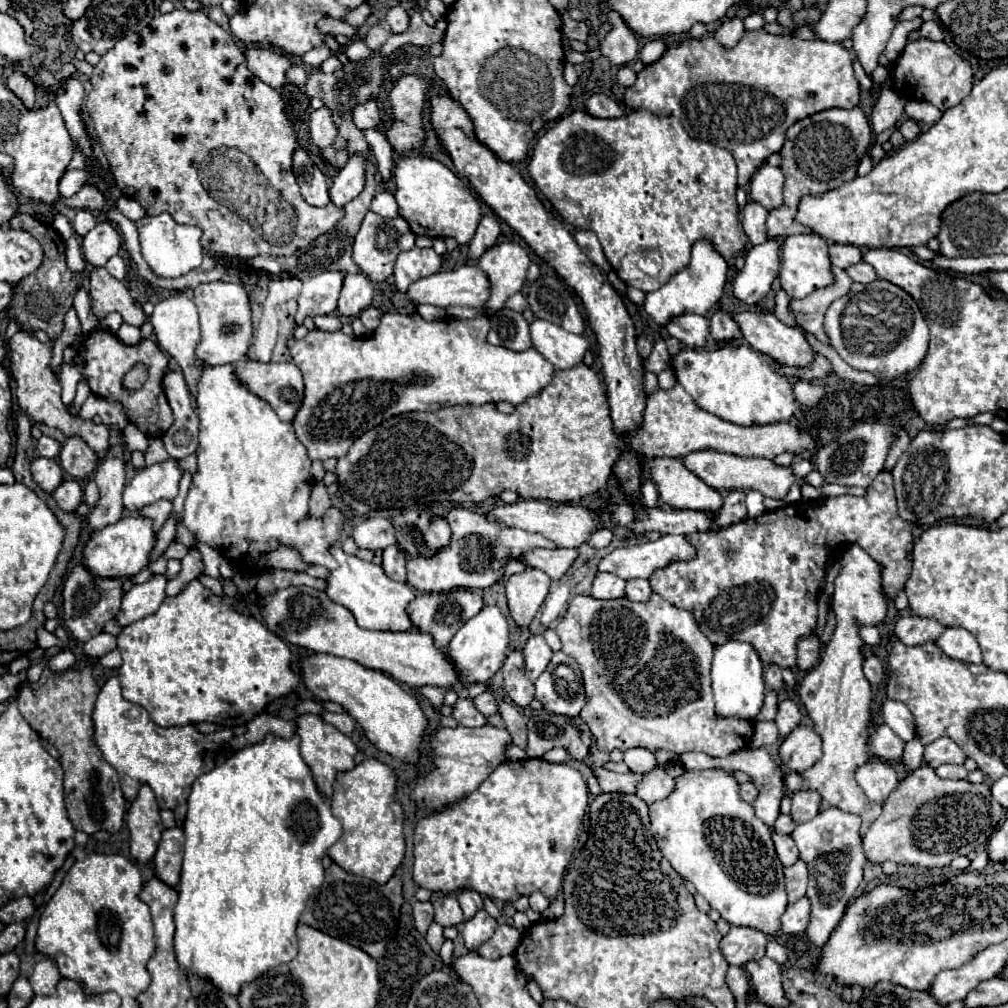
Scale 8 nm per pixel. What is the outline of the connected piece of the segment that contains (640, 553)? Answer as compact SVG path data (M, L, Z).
M664 534L662 538L658 538L656 542L646 542L646 544L636 544L636 546L626 546L626 548L618 548L612 554L608 554L606 558L602 558L598 572L612 572L624 580L632 580L632 578L650 578L656 570L666 568L672 562L690 562L696 558L696 546L682 534Z

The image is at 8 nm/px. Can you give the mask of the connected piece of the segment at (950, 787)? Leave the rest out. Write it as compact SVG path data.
M922 762L922 766L912 770L904 780L900 780L898 788L888 796L888 802L884 802L884 812L864 834L862 848L866 860L872 864L892 860L896 864L914 864L922 868L946 868L956 856L968 856L972 850L984 846L1000 818L1002 806L996 804L986 784L938 778L936 772L926 762Z

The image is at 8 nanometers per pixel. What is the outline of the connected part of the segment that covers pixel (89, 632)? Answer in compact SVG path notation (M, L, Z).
M76 564L64 582L64 628L78 640L88 642L96 634L102 632L104 624L112 618L116 618L120 610L120 602L124 596L122 590L122 578L98 578L94 576L84 564Z

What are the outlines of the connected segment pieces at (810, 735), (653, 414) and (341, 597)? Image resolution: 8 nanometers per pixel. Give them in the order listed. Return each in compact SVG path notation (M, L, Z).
M796 726L790 732L790 736L786 736L784 742L780 744L782 762L798 774L816 764L820 756L822 756L820 736L816 736L810 726Z
M676 384L670 390L658 390L652 396L648 396L644 422L638 432L634 432L628 440L628 444L646 458L656 456L672 456L672 458L684 458L690 452L698 450L716 450L736 456L752 456L752 458L766 458L774 460L776 456L784 452L792 452L794 456L800 456L812 448L816 448L816 438L800 430L794 424L778 422L778 424L766 424L766 426L738 426L730 424L714 414L708 414L700 408L696 408L694 400L684 392L680 384Z
M334 546L330 552L342 570L334 570L330 574L326 594L336 604L346 606L354 614L360 628L390 630L390 632L416 632L418 630L406 614L408 602L414 600L414 590L408 584L390 580L380 566L374 566L372 562L364 562L356 556L348 556L340 550L340 546Z

